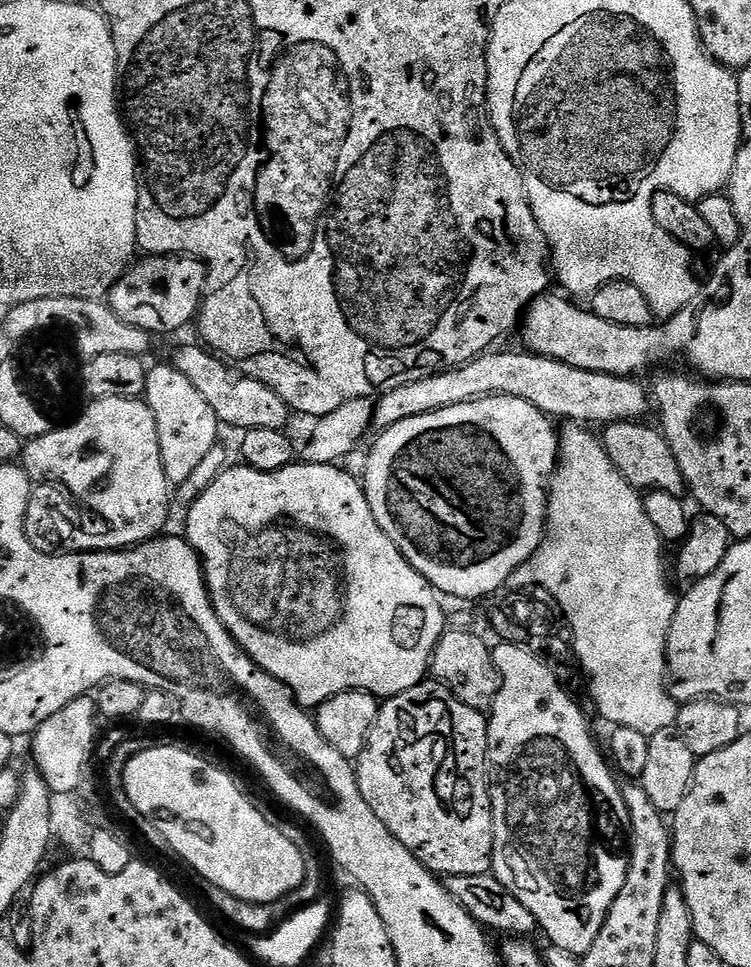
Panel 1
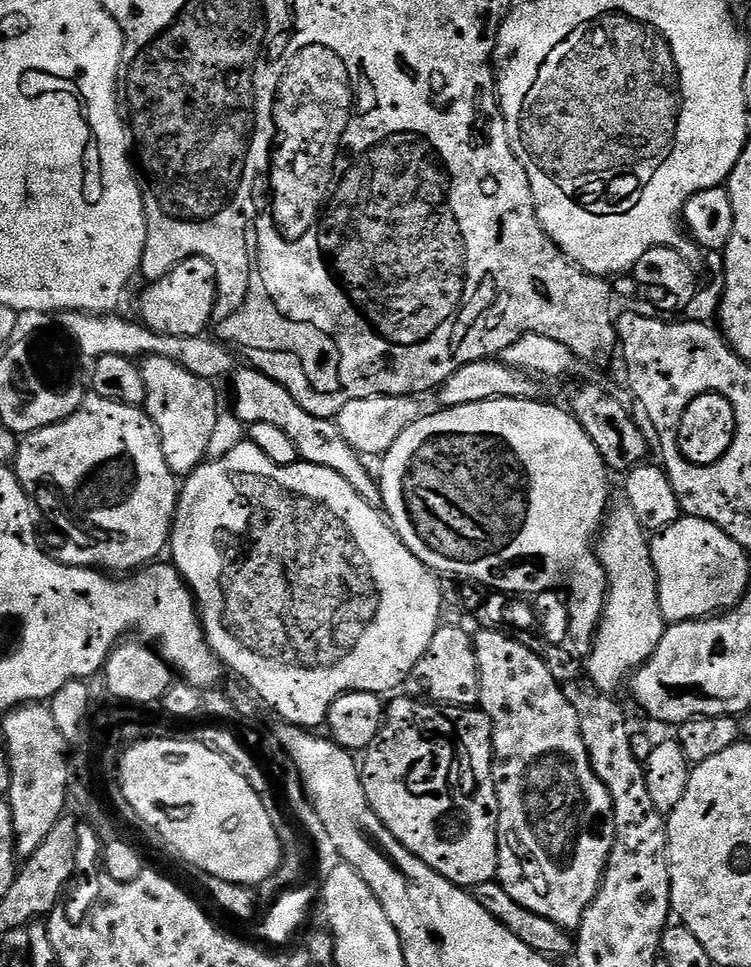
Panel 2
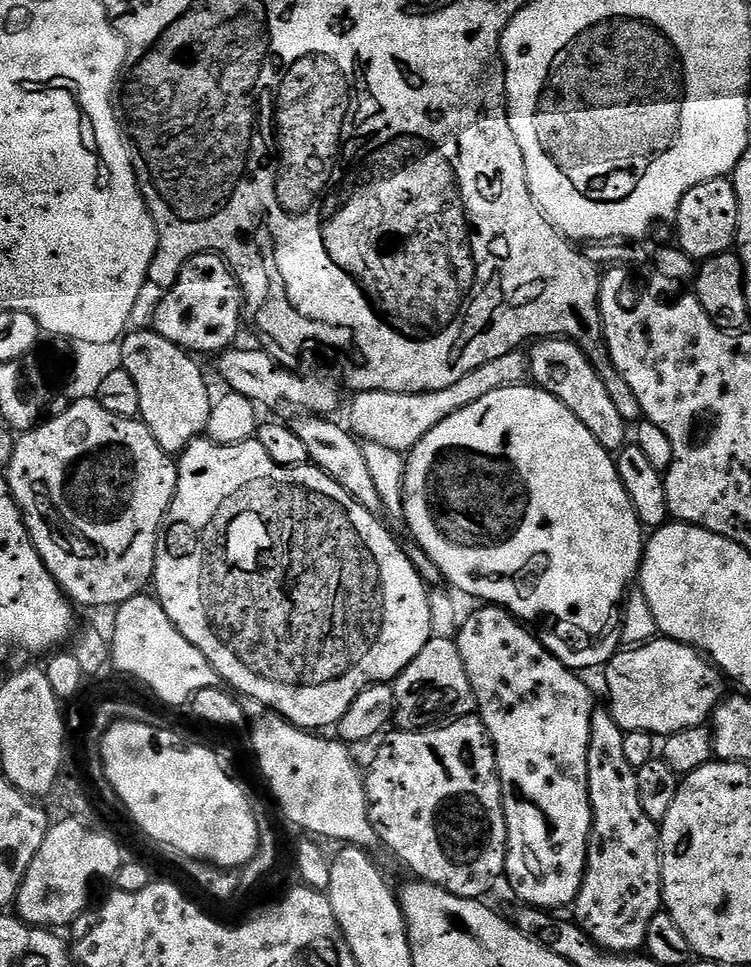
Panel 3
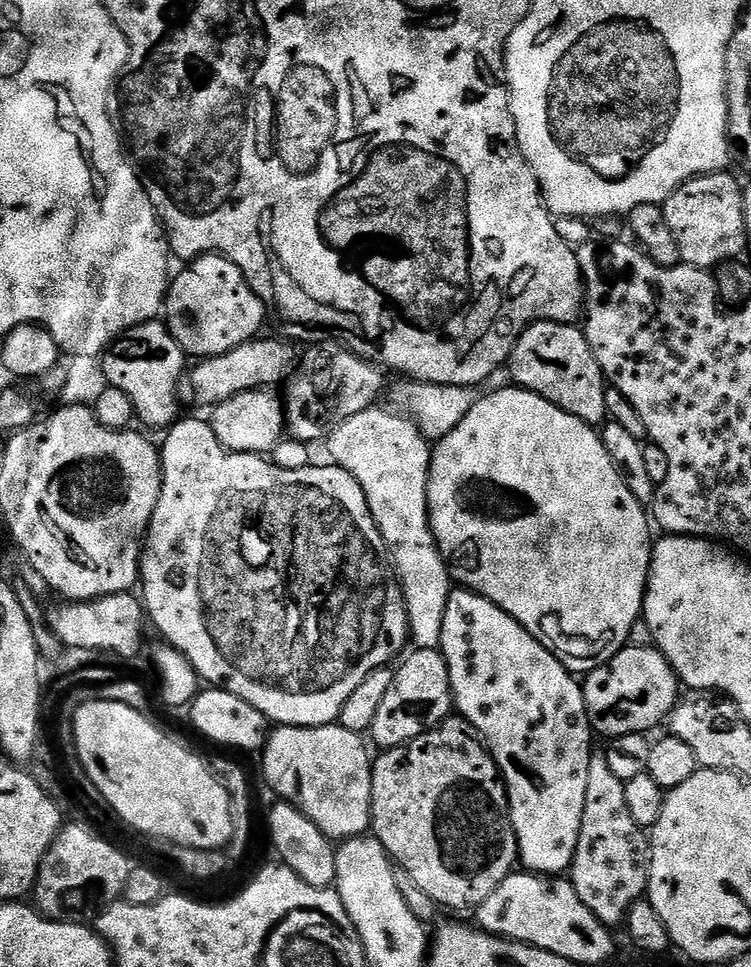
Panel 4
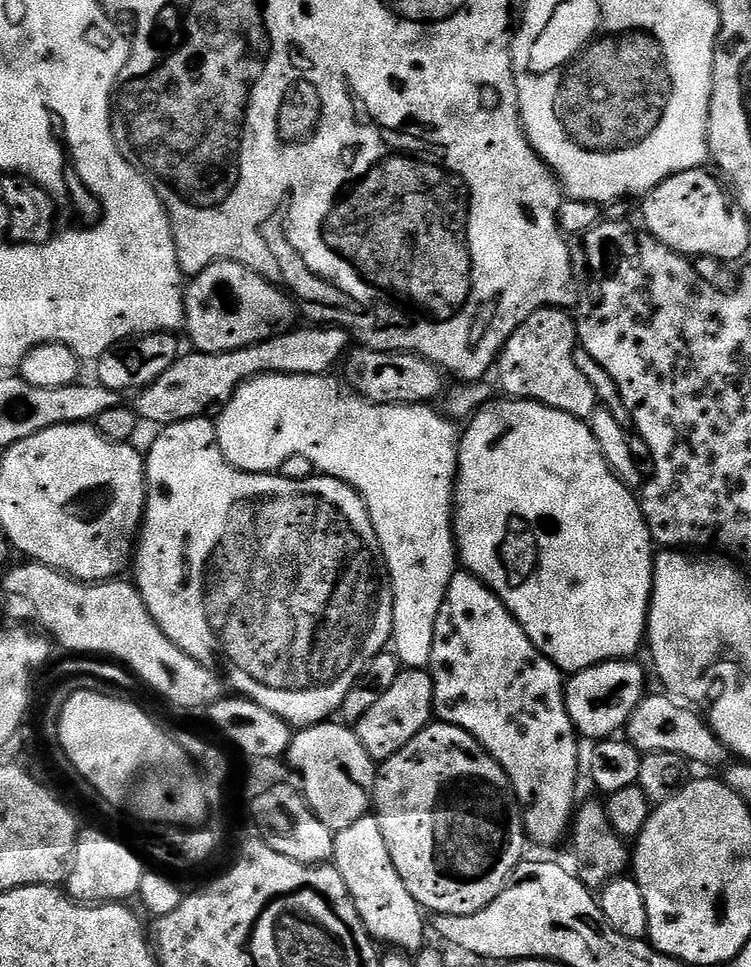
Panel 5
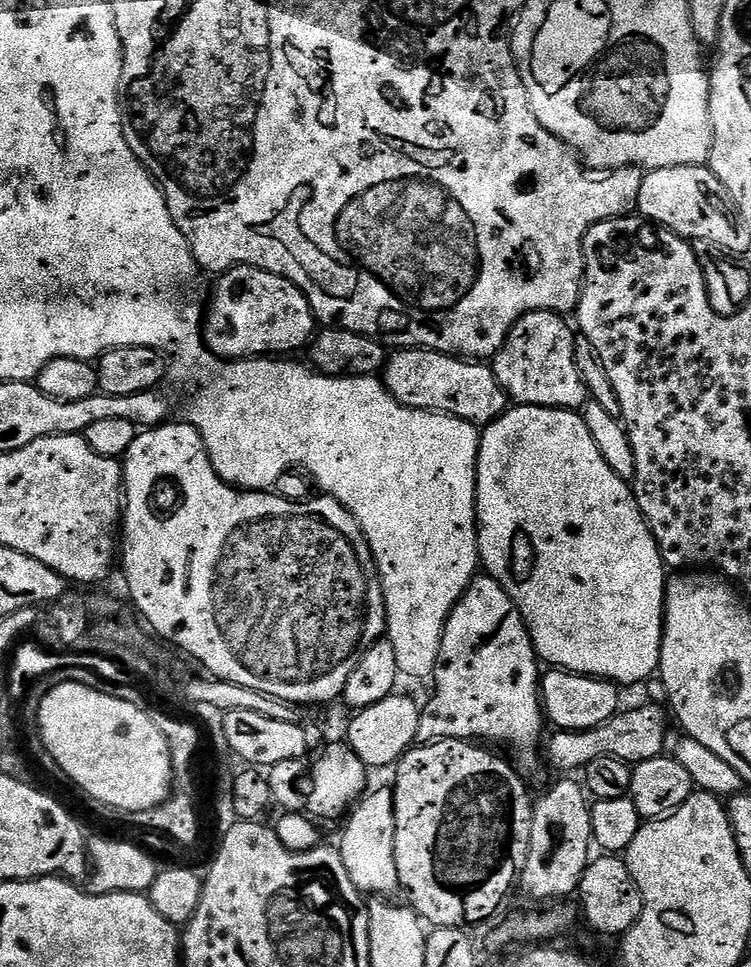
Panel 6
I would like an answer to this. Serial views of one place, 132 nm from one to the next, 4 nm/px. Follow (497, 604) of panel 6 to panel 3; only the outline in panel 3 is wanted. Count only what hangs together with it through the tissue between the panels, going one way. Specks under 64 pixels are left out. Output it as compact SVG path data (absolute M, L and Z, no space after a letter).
M480 606L477 612L463 617L454 639L466 662L466 674L470 678L470 686L476 695L478 715L492 740L493 748L496 750L496 769L500 775L500 789L504 799L504 817L508 831L508 857L504 863L506 884L508 880L509 886L521 896L519 899L523 903L530 904L534 908L557 910L556 908L564 908L567 904L568 907L575 905L576 895L582 886L582 878L586 870L588 839L592 833L592 807L588 793L588 747L590 746L590 722L594 703L592 704L591 690L576 677L579 675L573 669L566 667L557 656L552 655L537 637L535 640L523 627L527 628L506 608Z

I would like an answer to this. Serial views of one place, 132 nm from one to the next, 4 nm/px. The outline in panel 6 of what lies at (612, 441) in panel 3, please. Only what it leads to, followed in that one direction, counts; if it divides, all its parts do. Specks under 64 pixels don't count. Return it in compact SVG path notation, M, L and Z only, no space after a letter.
M531 312L522 317L508 331L504 345L496 351L490 367L498 378L502 390L517 405L533 404L539 408L567 408L569 410L583 409L590 399L588 388L580 377L580 368L576 365L576 352L571 348L572 332L563 315L559 312Z

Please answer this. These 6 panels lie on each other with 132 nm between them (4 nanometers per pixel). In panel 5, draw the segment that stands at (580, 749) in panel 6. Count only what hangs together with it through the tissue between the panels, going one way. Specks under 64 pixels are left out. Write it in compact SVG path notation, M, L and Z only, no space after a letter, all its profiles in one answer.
M645 695L644 701L638 705L636 712L627 722L626 739L628 743L634 745L641 754L669 752L683 756L693 765L720 763L723 765L729 759L730 753L724 747L724 743L716 737L716 733L712 731L711 723L701 713L700 717L698 713L691 712L688 709L691 707L681 706L671 695L663 695Z

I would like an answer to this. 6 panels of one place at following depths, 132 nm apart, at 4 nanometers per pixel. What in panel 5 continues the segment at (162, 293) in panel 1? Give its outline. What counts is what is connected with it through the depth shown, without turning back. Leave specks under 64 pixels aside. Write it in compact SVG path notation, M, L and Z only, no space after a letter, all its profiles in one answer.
M219 260L187 281L184 290L184 324L188 328L188 336L192 339L191 347L195 351L233 352L246 346L261 344L272 336L291 332L297 323L295 306L297 307L293 297L283 287L273 284L262 274L233 260Z

